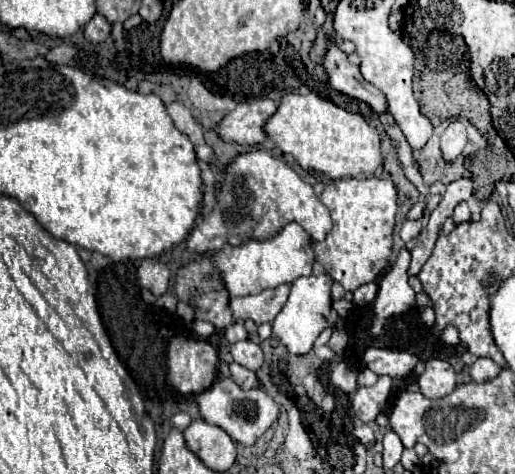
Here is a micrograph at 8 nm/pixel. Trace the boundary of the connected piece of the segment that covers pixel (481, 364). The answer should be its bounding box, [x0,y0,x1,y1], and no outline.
[471,359,499,383]

